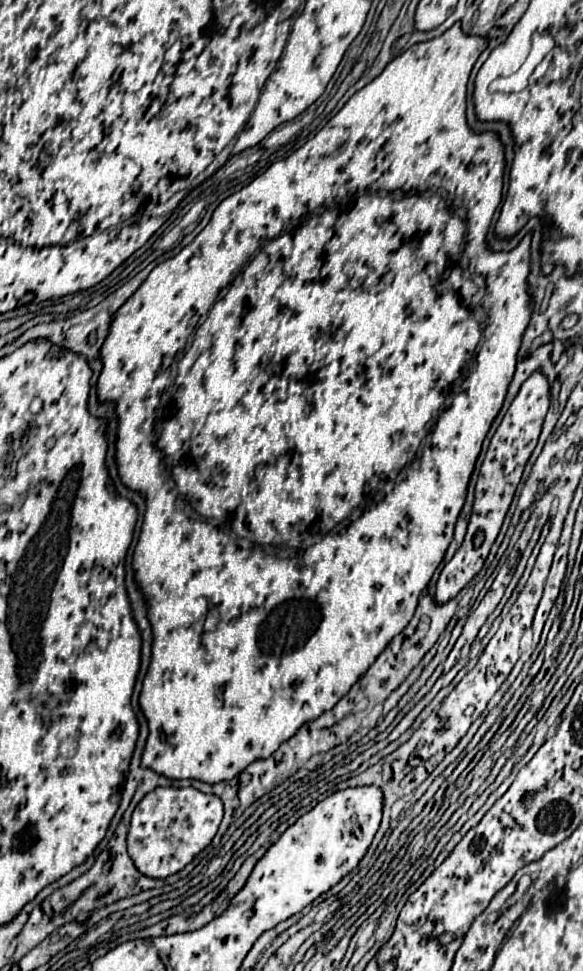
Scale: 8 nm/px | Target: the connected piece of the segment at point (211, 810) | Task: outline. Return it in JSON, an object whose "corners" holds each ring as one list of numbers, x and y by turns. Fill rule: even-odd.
{"corners":[[156,787,150,791,134,809,132,819,130,819,130,829,128,829,128,855,134,861,136,869,148,877,154,879,164,879,168,875,178,873,184,869,216,835,218,825,222,821,224,809,222,801,216,795,206,795,194,787,186,789,172,789,172,787]]}

